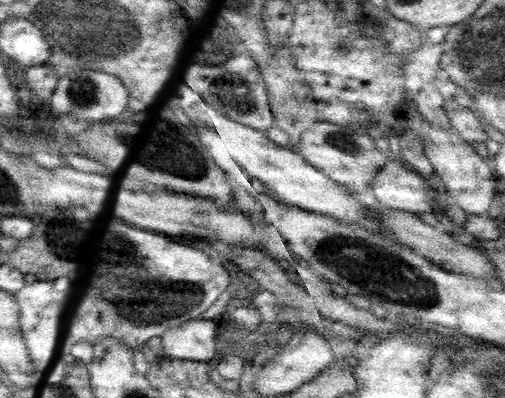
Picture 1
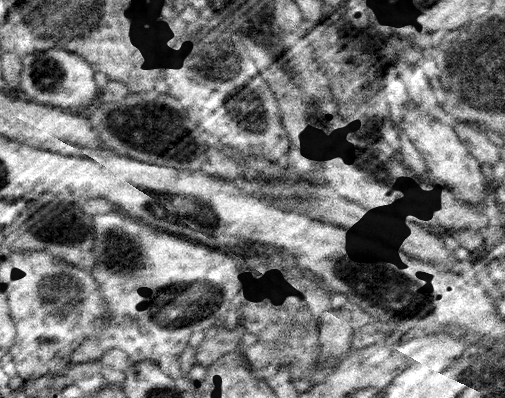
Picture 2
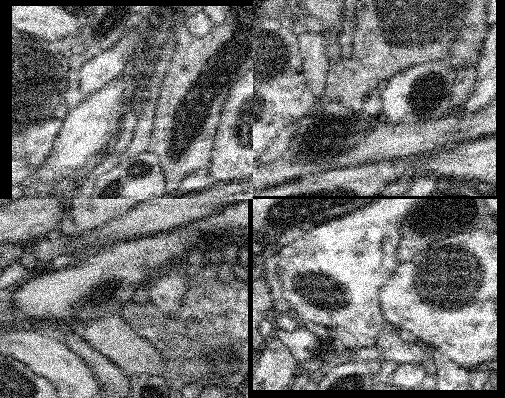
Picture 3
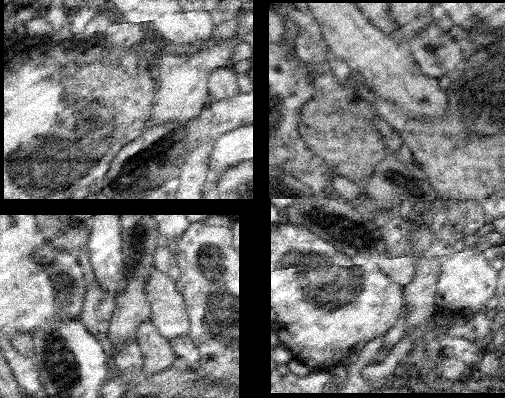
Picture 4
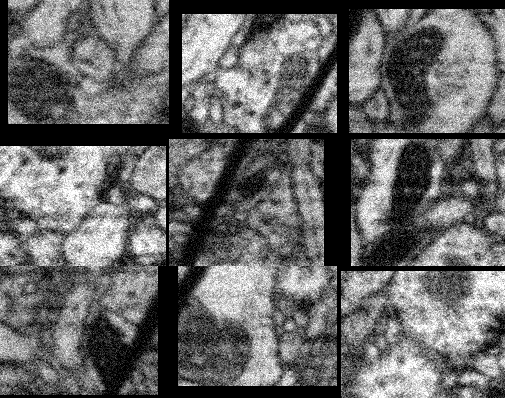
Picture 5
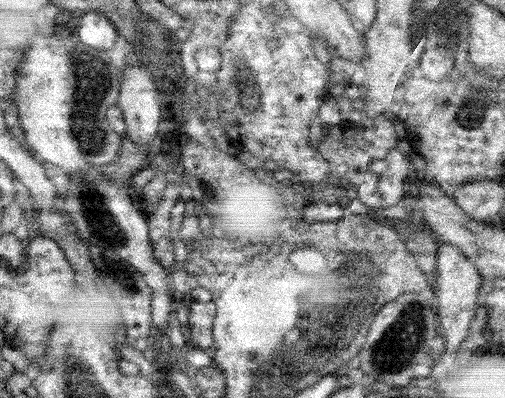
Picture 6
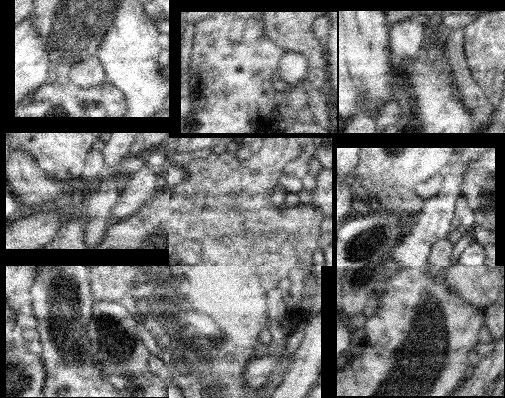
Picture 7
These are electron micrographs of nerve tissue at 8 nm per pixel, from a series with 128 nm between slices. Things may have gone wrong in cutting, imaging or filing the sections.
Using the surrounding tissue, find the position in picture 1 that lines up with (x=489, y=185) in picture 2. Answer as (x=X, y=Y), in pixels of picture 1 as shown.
(x=489, y=174)

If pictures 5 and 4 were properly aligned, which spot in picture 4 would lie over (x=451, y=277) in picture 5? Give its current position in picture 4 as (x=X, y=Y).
(x=325, y=272)

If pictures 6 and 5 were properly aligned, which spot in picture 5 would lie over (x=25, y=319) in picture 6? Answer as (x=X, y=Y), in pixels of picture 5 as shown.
(x=466, y=305)

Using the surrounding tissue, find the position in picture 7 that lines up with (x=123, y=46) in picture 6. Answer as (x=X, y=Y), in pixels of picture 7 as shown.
(x=378, y=42)

